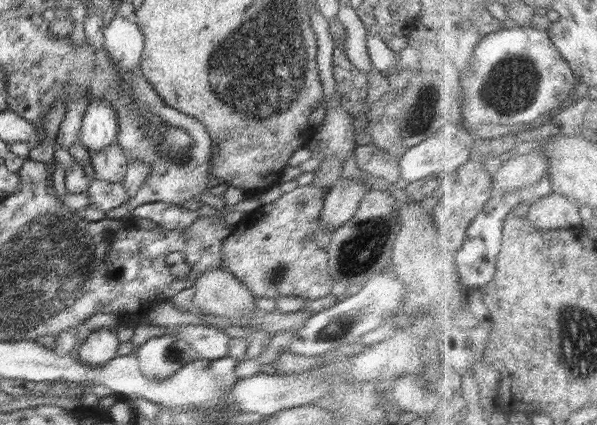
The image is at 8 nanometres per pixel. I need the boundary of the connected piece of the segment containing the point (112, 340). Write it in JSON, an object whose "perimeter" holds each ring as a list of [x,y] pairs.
{"perimeter":[[[103,326],[85,339],[79,347],[79,360],[89,366],[101,366],[117,357],[119,345],[116,329]]]}

